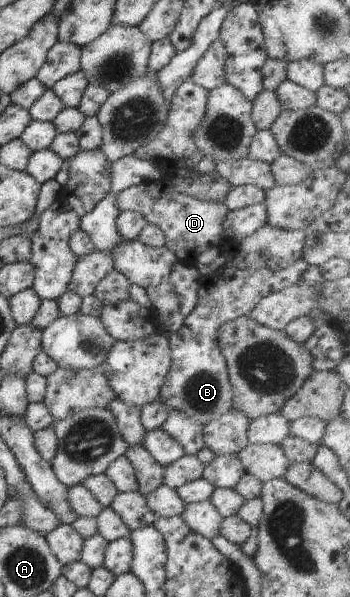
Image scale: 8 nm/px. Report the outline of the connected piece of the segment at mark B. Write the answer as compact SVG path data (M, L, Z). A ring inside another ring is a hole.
M300 259L290 265L290 267L280 269L270 269L268 267L244 267L234 268L225 267L218 268L213 274L208 276L200 276L200 287L197 291L197 304L194 311L184 318L184 325L180 331L170 333L167 332L166 337L169 339L172 355L172 365L170 371L160 387L159 399L167 405L168 409L180 411L182 415L186 415L194 423L200 425L208 425L208 422L213 419L218 419L233 408L232 399L234 393L232 383L228 375L228 369L225 359L220 353L218 347L218 329L222 323L228 323L238 317L249 315L250 311L256 307L256 304L266 295L274 291L290 287L294 283L301 281L302 273L308 269L308 263L304 259Z

